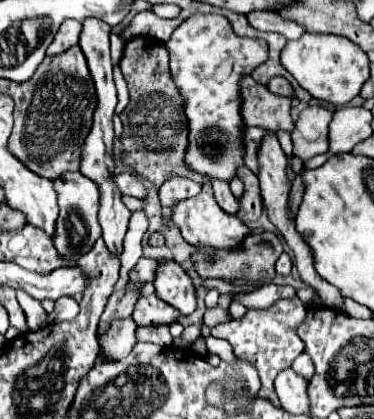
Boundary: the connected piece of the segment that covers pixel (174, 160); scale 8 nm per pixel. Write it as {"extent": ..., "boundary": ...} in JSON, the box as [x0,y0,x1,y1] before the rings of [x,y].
{"extent":[120,36,204,188],"boundary":[[[144,36],[130,40],[124,48],[120,68],[130,90],[130,104],[120,112],[124,126],[120,136],[122,162],[132,168],[140,180],[148,180],[156,188],[160,188],[160,184],[172,174],[186,176],[202,184],[204,176],[192,172],[184,164],[184,152],[188,148],[188,120],[184,120],[184,98],[168,72],[168,52],[164,44]]]}

